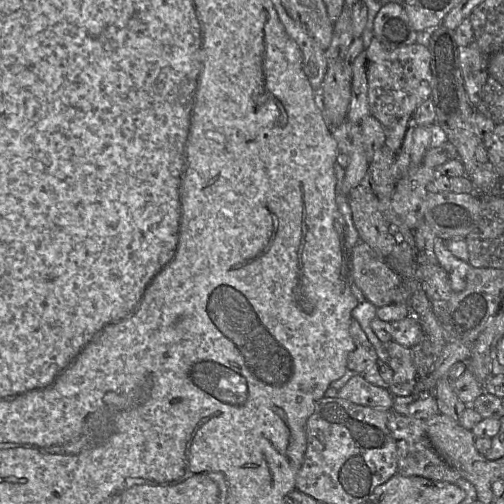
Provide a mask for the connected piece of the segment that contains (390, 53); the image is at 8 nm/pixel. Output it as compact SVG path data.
M373 37L366 49L366 54L368 59L368 102L370 114L385 128L394 126L405 115L414 114L417 107L431 97L431 54L427 46L416 42L399 48L388 49L376 37Z

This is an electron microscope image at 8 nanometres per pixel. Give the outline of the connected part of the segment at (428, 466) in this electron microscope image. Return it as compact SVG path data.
M390 411L388 428L397 446L397 473L402 476L421 476L427 479L456 483L461 475L435 451L427 434L425 420Z

